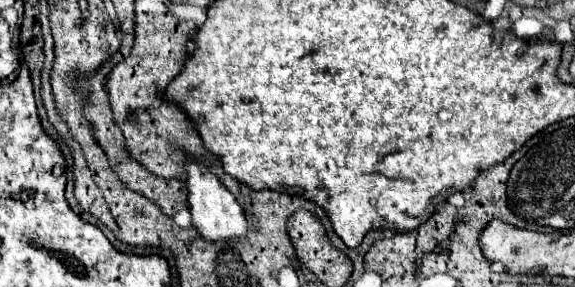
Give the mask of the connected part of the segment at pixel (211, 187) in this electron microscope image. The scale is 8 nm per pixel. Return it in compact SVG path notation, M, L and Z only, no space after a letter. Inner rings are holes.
M186 162L186 188L188 188L188 206L192 214L192 224L196 230L208 238L208 240L222 240L222 238L242 238L248 232L248 222L244 216L244 210L236 202L236 198L228 192L228 188L216 178L210 168L196 164L196 162Z

